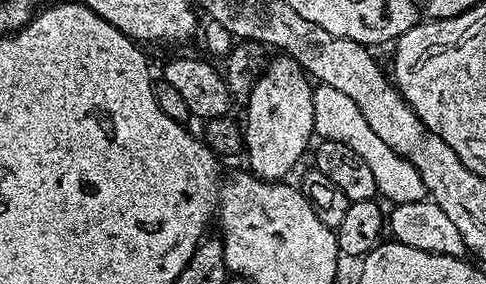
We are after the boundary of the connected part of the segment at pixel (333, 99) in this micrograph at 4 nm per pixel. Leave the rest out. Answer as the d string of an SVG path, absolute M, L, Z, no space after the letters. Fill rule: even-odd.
M323 84L314 88L313 131L320 140L347 143L351 151L356 151L365 160L367 167L371 167L378 194L382 198L385 196L389 203L402 205L408 201L426 200L425 184L419 171L415 171L410 161L391 151L391 147L387 147L387 143L383 143L383 139L379 139L379 135L375 135L371 127L367 127L367 119L359 115L359 107L355 107L355 103L351 103L351 99L343 95L343 91L335 91L335 87Z

